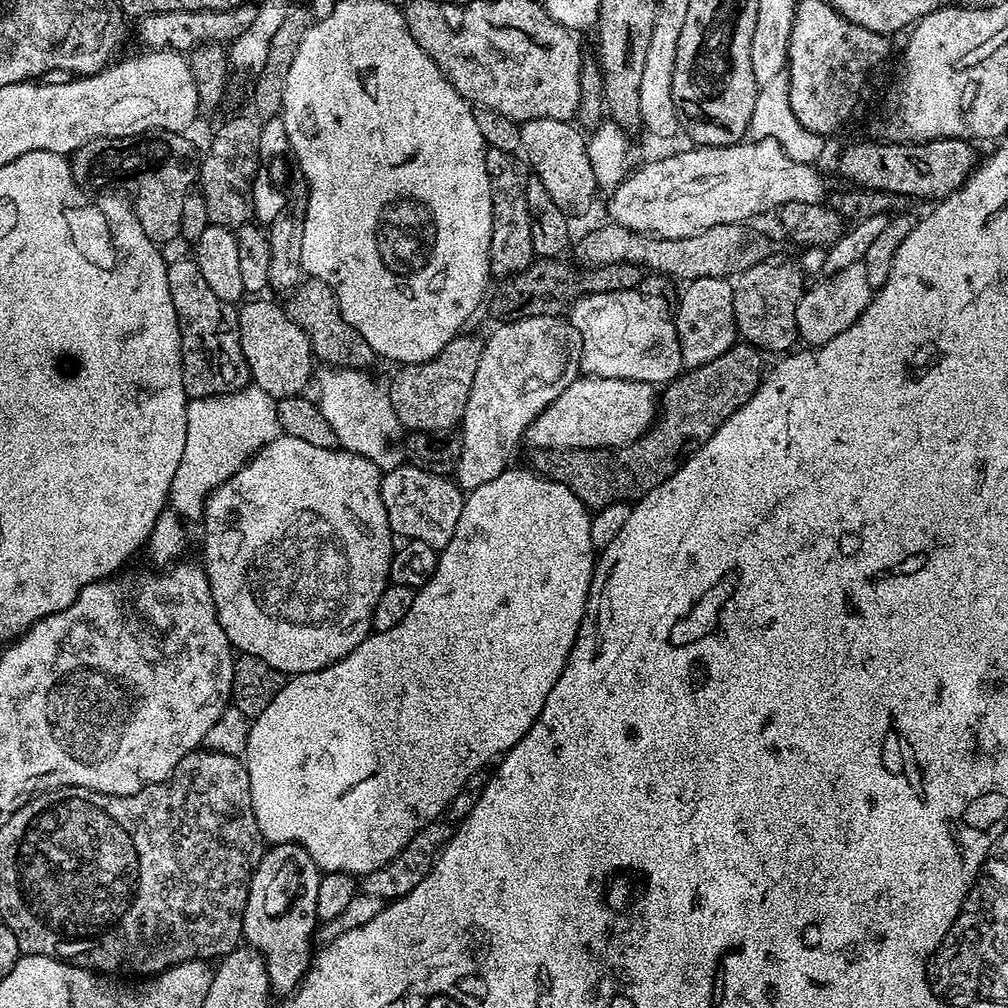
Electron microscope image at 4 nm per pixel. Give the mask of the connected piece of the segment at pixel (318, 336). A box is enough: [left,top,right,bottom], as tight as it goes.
[286,279,378,369]

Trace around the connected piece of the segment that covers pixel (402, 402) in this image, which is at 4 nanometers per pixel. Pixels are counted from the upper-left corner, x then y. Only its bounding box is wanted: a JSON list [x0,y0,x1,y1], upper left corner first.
[386,334,484,432]

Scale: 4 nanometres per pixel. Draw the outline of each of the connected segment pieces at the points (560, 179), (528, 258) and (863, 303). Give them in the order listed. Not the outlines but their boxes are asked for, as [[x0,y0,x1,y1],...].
[[519,118,598,218],[486,148,534,278],[795,262,874,347]]

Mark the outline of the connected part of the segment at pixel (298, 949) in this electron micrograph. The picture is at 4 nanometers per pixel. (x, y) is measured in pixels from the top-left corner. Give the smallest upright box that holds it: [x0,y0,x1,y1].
[242,844,321,993]

